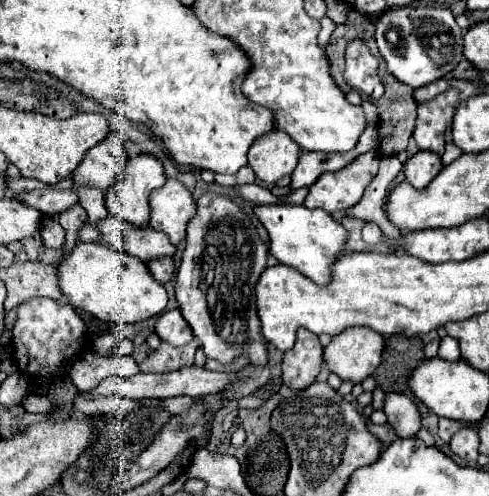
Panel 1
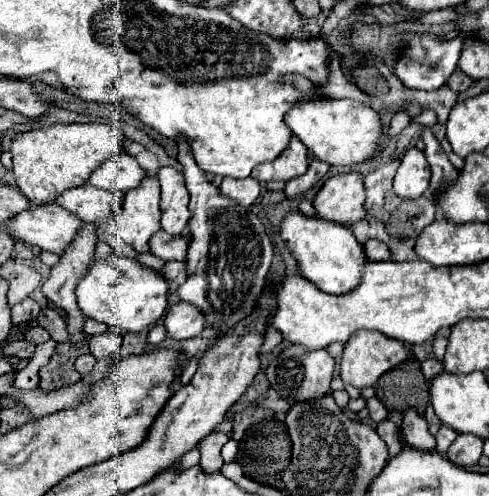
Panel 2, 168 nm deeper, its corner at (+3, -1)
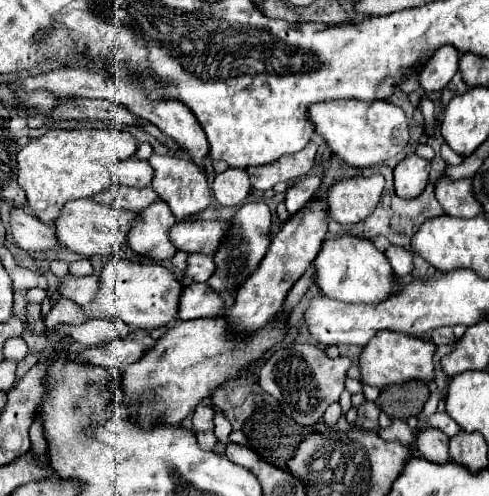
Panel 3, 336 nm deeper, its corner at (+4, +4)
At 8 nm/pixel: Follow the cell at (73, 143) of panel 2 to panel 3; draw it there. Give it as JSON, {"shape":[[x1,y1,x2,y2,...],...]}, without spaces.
{"shape":[[47,131,43,137,29,141,17,155,19,161,19,185,27,193,29,211,43,223,53,225,61,207,77,197,93,197,113,185,111,173,107,169,109,163,127,161,137,151,137,141,129,131]]}

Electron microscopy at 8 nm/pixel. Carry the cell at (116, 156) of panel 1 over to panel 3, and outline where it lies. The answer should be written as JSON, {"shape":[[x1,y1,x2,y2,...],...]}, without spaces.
{"shape":[[133,157,133,159,127,159,125,163,113,165,111,175,113,175,113,181,119,185,141,189,141,187,147,187,151,183,153,167,147,161]]}

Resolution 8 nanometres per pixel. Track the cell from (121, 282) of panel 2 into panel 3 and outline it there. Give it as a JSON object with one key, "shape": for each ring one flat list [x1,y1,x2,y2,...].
{"shape":[[111,259,99,281,99,297,97,305,105,317,121,319,127,325,141,329,157,329,169,327,169,323,179,319,179,297,183,293,183,285,175,279,175,275,159,265,159,263,133,263,127,259]]}

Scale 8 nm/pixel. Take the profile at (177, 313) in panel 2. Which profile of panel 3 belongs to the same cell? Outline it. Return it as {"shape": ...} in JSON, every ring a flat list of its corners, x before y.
{"shape":[[191,283,185,287,179,305,179,319,197,319,197,317,215,317,223,309,223,301,217,291,207,283]]}

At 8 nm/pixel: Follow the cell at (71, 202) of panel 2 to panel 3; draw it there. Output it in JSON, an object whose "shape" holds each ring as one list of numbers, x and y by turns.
{"shape":[[113,185,109,191,103,191,101,195,93,197,99,203,105,205,115,205,115,207,125,207,131,211,143,211,149,205,159,201,159,195,151,189,135,189,135,187,121,187,121,185]]}

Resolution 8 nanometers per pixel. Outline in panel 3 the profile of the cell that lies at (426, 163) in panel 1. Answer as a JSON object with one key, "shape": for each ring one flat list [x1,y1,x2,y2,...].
{"shape":[[419,155,405,157,395,167,395,193,401,199,413,199,421,195,429,181,431,163]]}

